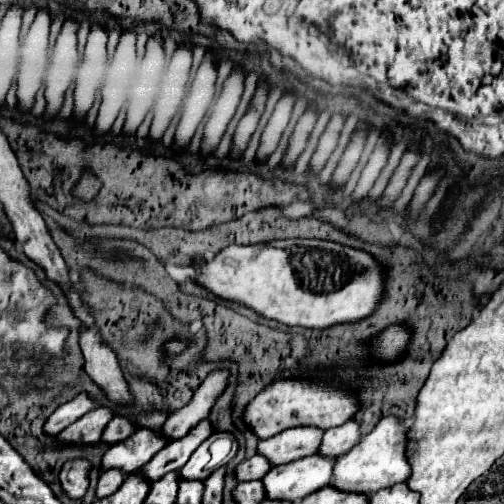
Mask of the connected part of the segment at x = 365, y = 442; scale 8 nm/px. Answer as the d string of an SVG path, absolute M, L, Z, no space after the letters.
M389 414L381 418L379 424L367 436L363 436L361 442L353 446L353 450L349 450L349 454L343 454L337 460L335 480L331 484L335 484L339 490L345 490L345 492L373 494L381 488L389 488L397 482L405 482L411 476L411 464L405 454L409 438L407 434L399 434L401 428L403 428L403 422L399 420L399 416Z

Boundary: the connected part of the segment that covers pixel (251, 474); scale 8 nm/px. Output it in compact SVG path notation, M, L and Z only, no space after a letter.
M255 454L253 458L241 462L235 472L237 472L239 482L243 482L243 480L261 480L269 470L271 470L269 460L261 454Z

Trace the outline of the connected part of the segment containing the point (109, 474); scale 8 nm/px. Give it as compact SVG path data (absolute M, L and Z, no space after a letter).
M109 468L109 470L105 470L101 474L101 478L99 478L99 484L97 484L97 498L113 494L121 486L123 480L125 480L125 472L121 468Z

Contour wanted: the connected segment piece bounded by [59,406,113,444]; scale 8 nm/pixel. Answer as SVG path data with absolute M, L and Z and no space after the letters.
M99 406L91 412L87 412L85 416L81 416L71 426L67 426L59 434L59 438L61 438L61 442L67 442L67 444L99 442L103 436L103 430L111 418L113 418L113 410L107 406Z

